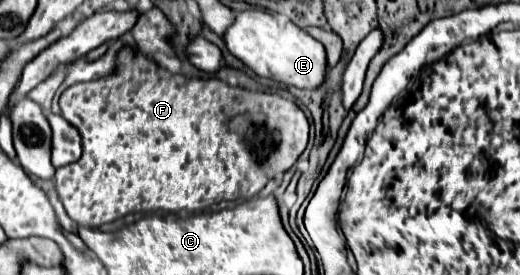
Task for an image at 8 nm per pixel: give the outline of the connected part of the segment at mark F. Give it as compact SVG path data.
M123 50L119 52L119 70L105 78L105 80L93 80L89 84L75 84L71 88L67 88L61 94L59 100L61 106L61 116L73 124L79 134L81 134L81 146L83 146L83 156L81 160L61 166L55 172L55 188L59 194L59 200L63 202L67 214L79 224L79 226L89 226L89 228L99 228L101 224L113 222L117 218L123 218L127 214L133 212L155 212L155 210L165 210L165 212L179 212L179 210L205 210L211 204L217 204L221 200L247 200L257 196L263 186L279 172L287 172L297 158L303 154L305 146L307 146L307 138L309 138L309 122L305 118L305 114L301 112L301 108L279 96L279 94L269 94L269 92L249 92L243 88L231 88L229 84L221 82L221 80L189 80L181 74L171 76L169 72L161 70L155 62L151 62L149 58L135 54L131 50Z

